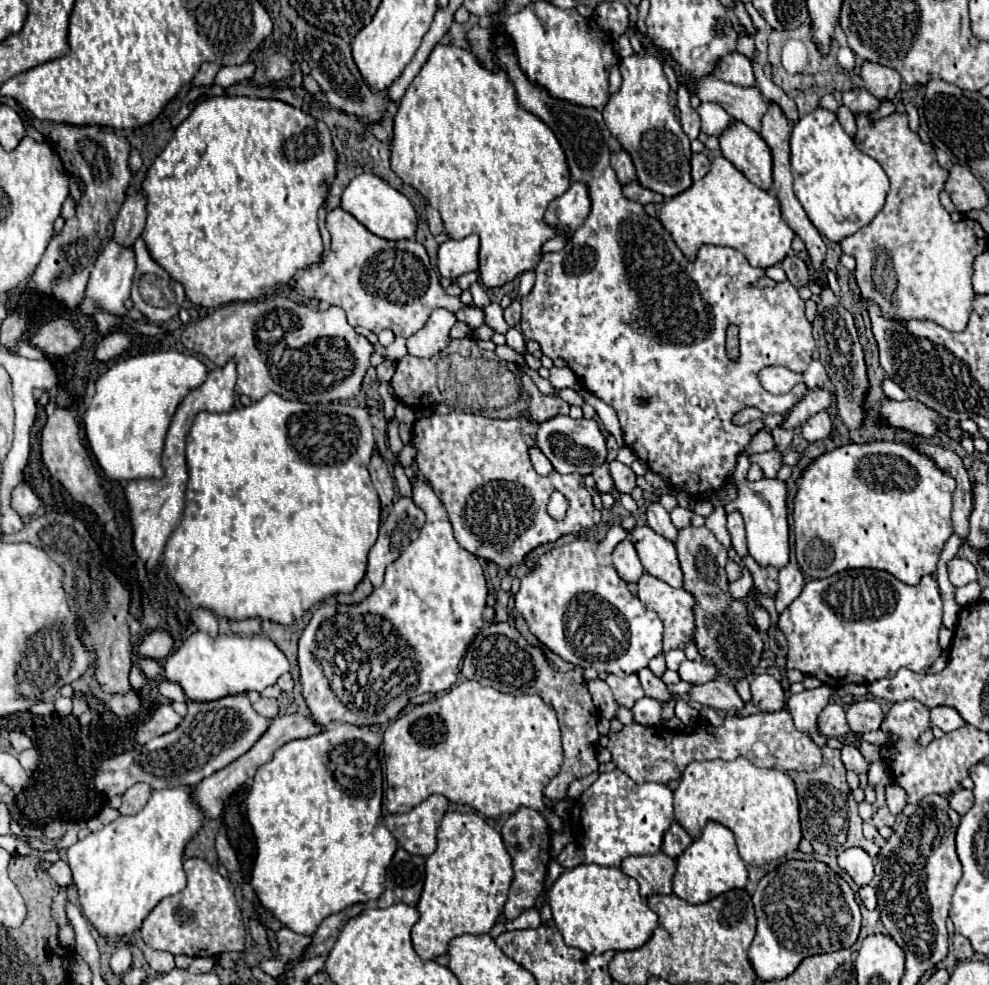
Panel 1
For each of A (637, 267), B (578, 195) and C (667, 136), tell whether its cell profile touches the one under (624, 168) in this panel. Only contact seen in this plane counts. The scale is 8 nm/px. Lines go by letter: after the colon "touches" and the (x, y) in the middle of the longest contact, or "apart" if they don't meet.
A: touches (614, 171)
B: apart
C: touches (631, 160)

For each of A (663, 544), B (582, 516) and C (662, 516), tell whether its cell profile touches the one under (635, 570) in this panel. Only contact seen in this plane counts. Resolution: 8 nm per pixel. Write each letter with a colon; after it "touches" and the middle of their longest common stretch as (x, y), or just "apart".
A: touches (637, 552)
B: apart
C: apart

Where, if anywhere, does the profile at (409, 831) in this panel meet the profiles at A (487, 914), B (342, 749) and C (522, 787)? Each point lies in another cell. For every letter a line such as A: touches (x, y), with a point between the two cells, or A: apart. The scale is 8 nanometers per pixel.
A: touches (436, 836)
B: touches (389, 829)
C: touches (423, 800)

